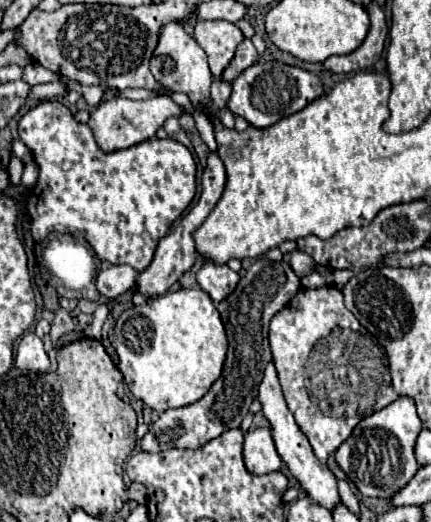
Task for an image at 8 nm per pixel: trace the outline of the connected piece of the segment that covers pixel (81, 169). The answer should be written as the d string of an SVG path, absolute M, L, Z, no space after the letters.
M42 100L42 104L28 110L20 118L18 132L20 140L32 150L32 156L40 168L40 178L28 204L32 238L42 242L52 232L78 232L88 240L100 260L110 264L130 264L138 272L146 270L154 258L160 238L166 236L172 222L188 208L195 196L197 166L190 150L172 138L152 138L144 144L136 144L136 148L104 154L96 146L90 128L86 124L78 124L72 112L54 100Z

